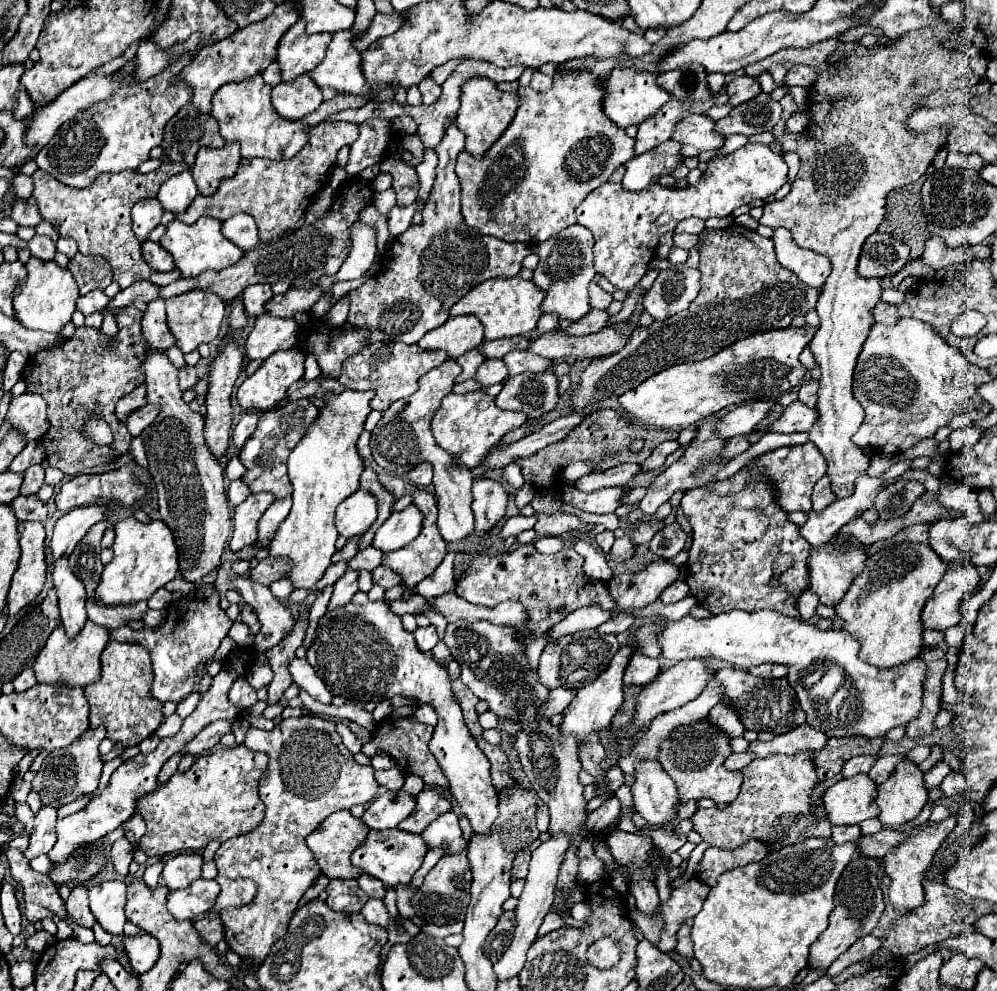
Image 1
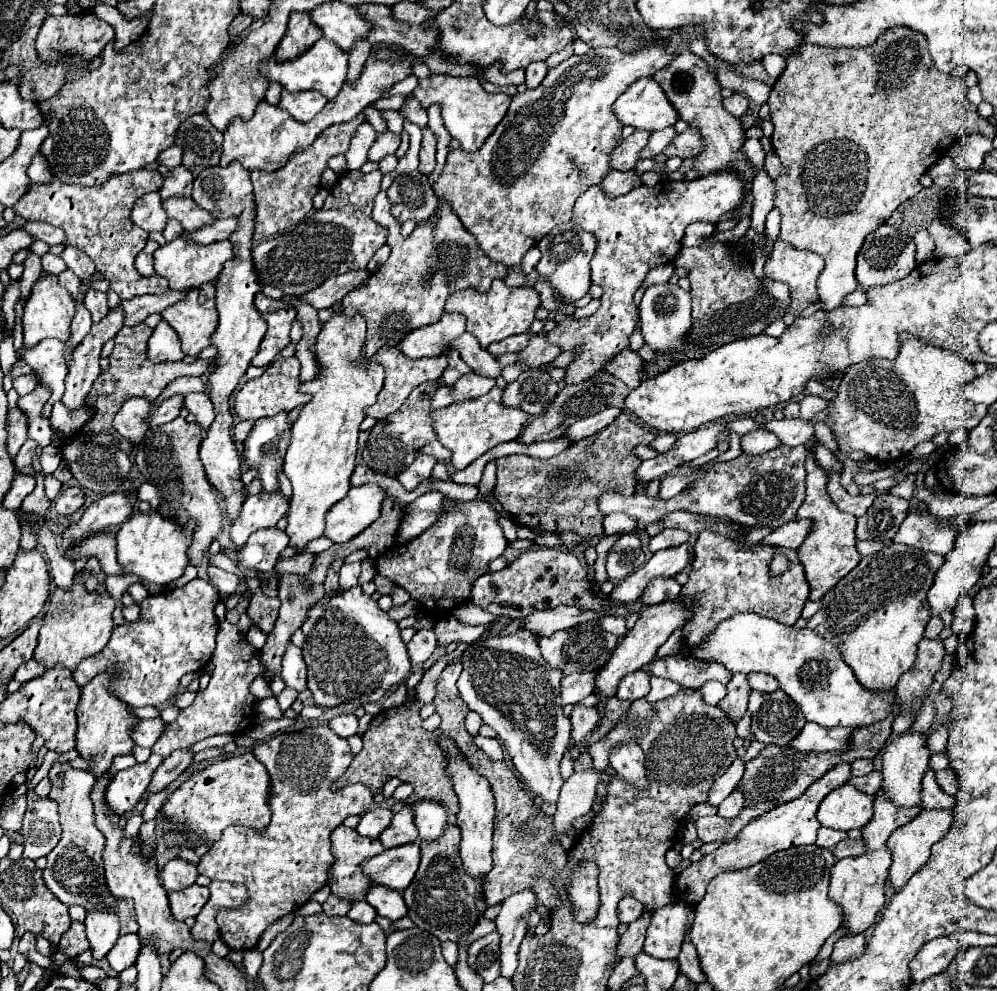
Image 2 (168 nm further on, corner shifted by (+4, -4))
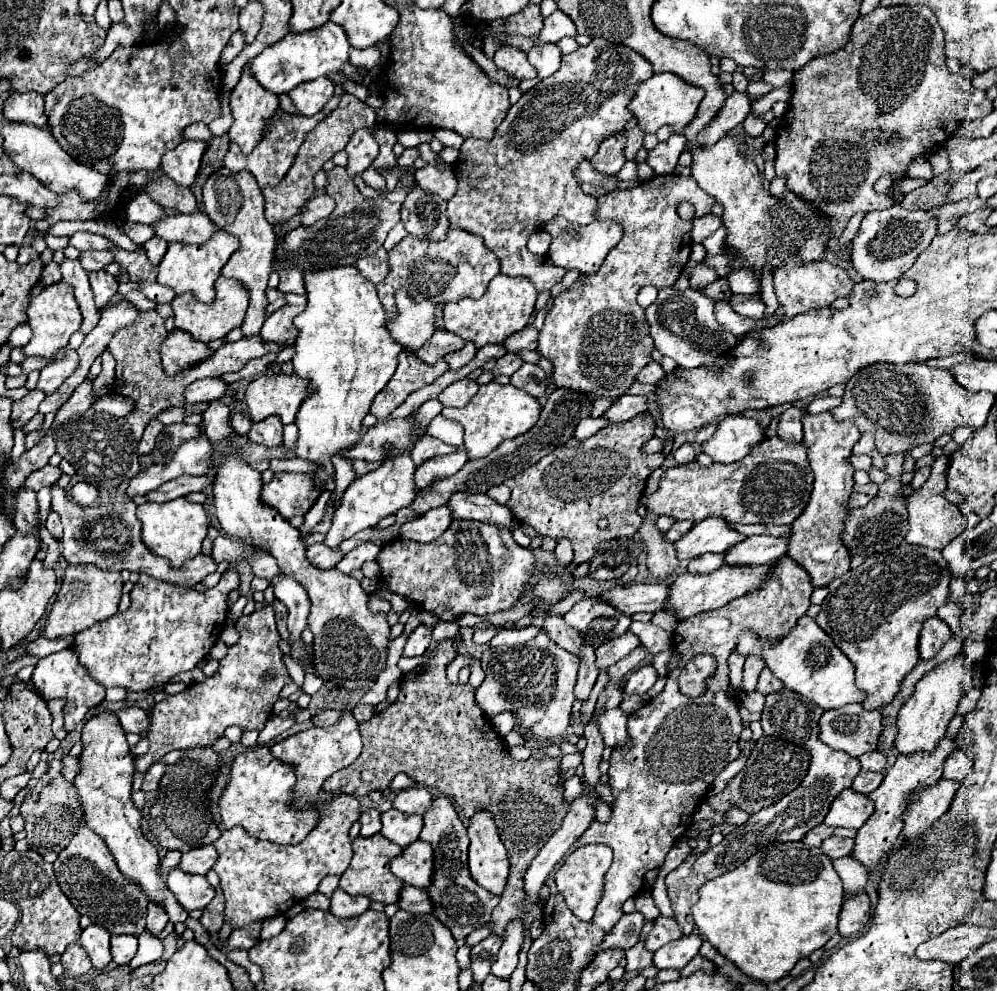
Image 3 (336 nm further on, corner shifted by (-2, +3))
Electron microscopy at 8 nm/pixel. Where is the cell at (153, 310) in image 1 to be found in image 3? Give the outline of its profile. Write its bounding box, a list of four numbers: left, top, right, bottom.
[162,328,212,374]

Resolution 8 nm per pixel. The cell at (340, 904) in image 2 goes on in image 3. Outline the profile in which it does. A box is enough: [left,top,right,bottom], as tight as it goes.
[302,892,330,910]

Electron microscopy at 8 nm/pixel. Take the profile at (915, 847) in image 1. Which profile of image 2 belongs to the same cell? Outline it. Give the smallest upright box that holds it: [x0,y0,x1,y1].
[888,809,952,889]

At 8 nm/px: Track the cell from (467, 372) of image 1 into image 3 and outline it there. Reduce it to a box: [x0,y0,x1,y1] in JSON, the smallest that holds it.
[446,342,476,370]

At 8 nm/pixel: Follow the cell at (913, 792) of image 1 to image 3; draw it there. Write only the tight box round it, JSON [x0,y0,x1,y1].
[894,654,972,756]

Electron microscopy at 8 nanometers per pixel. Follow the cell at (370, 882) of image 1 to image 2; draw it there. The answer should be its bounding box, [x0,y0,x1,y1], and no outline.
[366,885,408,921]

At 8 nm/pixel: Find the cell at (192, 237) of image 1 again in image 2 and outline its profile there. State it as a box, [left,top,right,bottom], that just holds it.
[154,237,232,291]

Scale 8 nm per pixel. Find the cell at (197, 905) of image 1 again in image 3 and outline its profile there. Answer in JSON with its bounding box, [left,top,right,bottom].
[166,868,214,912]

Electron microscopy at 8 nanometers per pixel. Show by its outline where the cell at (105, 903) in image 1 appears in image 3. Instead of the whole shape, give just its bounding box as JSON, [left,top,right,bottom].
[80,924,110,968]

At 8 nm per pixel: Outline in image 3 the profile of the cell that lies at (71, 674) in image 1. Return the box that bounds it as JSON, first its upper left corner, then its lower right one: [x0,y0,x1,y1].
[42,564,122,640]

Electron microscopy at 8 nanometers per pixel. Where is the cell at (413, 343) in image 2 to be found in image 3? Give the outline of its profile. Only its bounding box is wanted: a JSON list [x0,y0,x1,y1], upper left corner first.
[388,290,436,350]

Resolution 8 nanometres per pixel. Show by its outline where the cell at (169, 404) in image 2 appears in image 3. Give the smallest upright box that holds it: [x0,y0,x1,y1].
[184,378,226,404]

